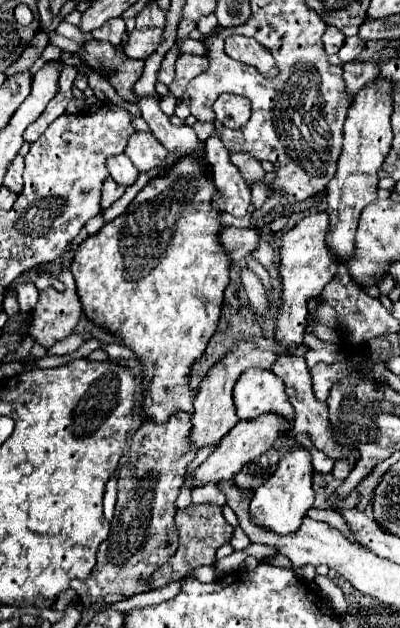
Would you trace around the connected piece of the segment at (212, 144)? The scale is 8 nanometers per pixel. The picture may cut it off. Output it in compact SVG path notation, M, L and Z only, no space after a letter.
M216 123L214 135L206 141L208 145L206 157L208 157L208 163L212 165L212 179L216 185L216 195L212 205L234 217L244 217L250 205L250 189L242 179L238 167L232 165L230 153L226 151L226 147L222 147L222 141L218 137L220 129L222 129L222 123Z

